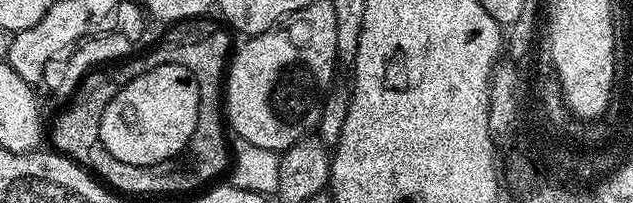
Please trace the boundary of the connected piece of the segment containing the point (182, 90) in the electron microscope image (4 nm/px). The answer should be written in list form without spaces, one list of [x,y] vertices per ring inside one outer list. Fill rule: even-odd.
[[[157,62],[147,74],[139,74],[103,110],[99,141],[119,162],[151,166],[181,155],[189,146],[199,118],[199,86],[182,64]]]

